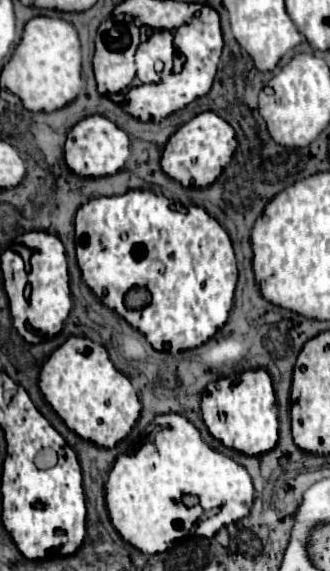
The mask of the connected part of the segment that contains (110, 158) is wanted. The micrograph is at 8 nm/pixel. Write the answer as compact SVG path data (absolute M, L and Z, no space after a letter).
M88 116L80 120L66 138L66 148L64 148L66 164L68 168L84 178L96 178L96 176L110 176L122 170L126 158L130 156L130 140L124 130L120 130L112 120L104 116Z

